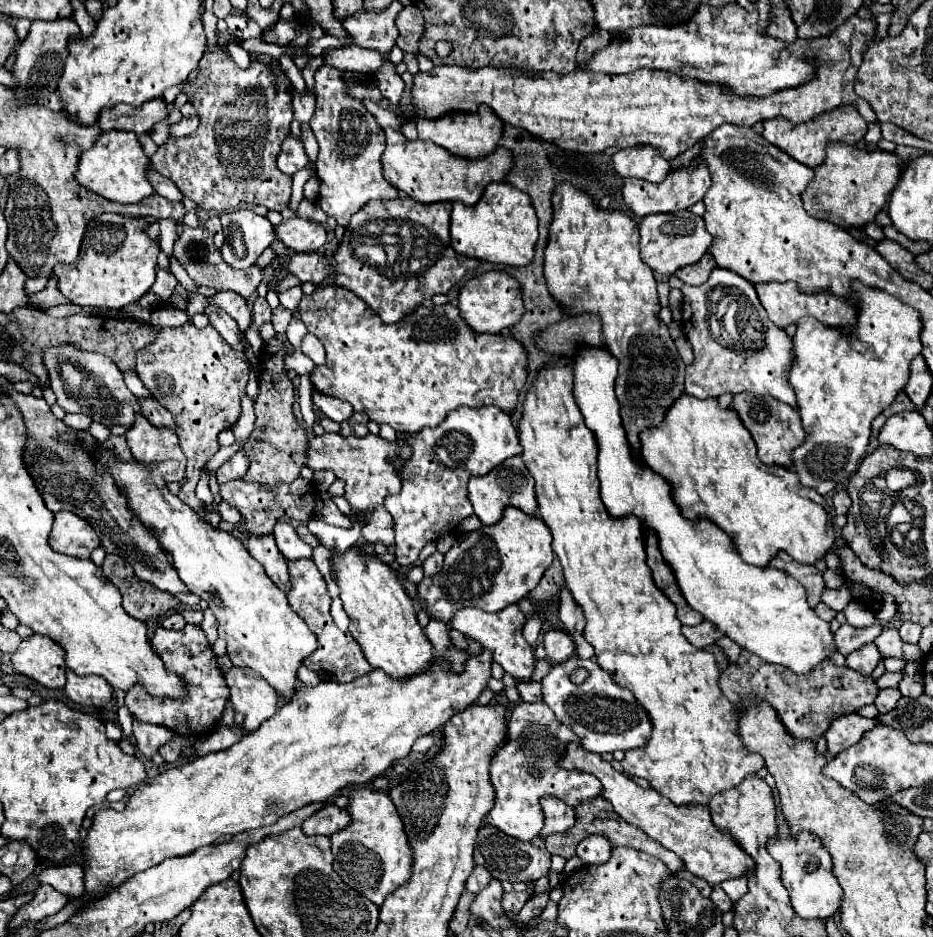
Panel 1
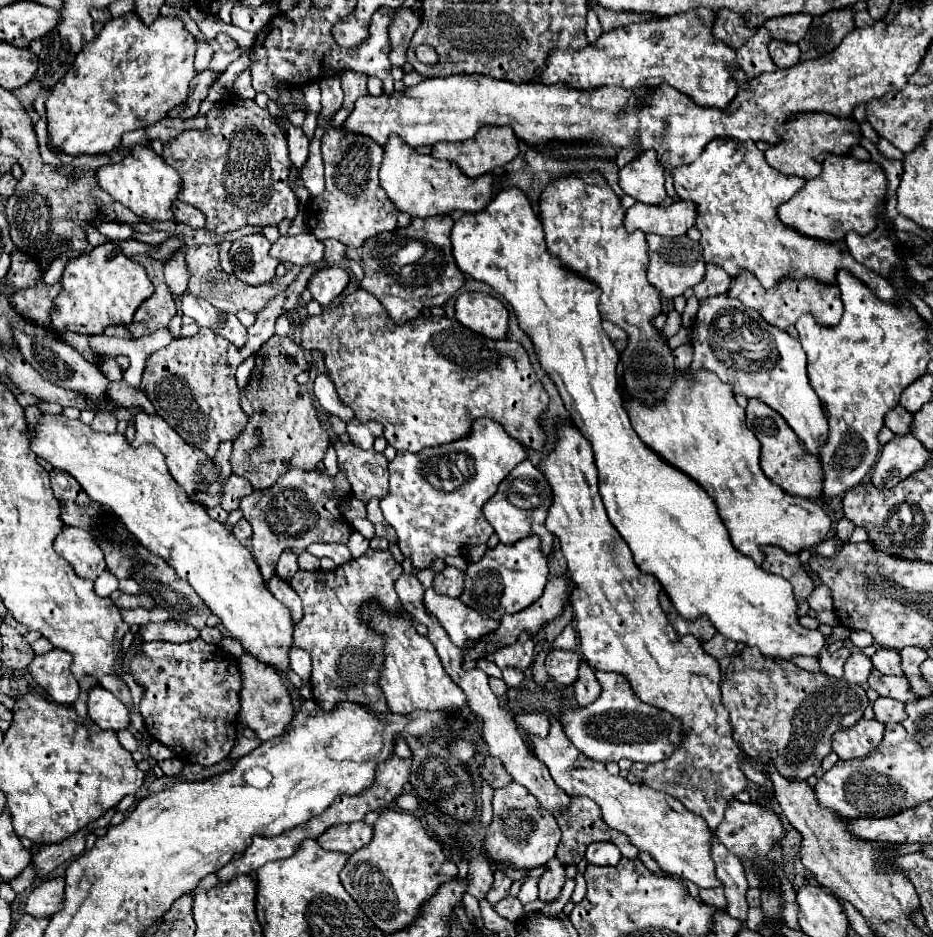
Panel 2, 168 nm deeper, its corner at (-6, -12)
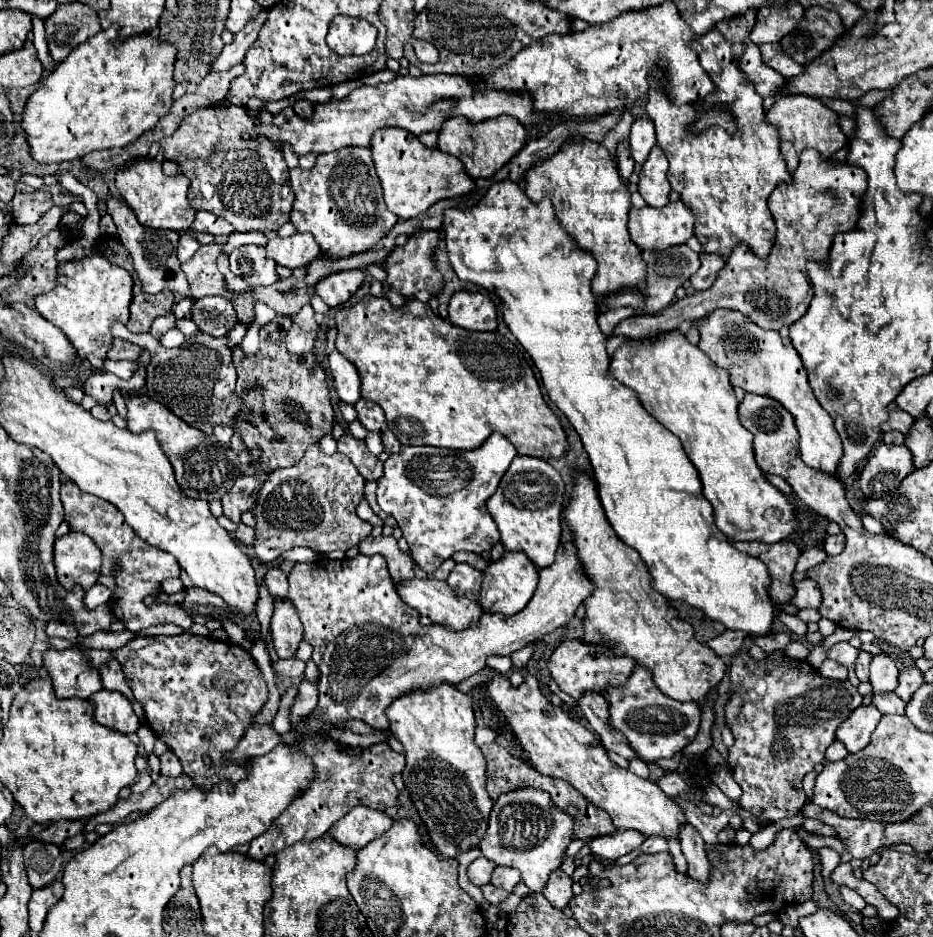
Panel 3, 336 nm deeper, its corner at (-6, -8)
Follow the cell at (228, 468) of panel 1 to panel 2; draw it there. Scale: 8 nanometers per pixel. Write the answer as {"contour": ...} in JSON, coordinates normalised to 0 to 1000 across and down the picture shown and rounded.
{"contour":[[[248,506],[248,508],[243,510],[243,514],[241,514],[241,529],[239,529],[237,542],[239,542],[241,546],[254,544],[258,531],[263,531],[263,529],[269,527],[269,525],[271,525],[271,519],[267,517],[267,512]]]}

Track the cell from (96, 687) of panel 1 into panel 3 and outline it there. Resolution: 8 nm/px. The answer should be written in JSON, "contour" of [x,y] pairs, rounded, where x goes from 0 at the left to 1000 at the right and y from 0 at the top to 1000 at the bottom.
{"contour":[[[106,736],[98,741],[95,749],[102,753],[102,768],[115,777],[123,777],[132,783],[147,781],[149,766],[145,764],[140,749],[130,739]]]}

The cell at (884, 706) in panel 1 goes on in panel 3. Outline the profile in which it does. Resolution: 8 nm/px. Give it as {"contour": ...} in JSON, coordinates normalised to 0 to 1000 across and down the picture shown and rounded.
{"contour":[[[959,739],[936,741],[936,751],[942,756],[944,762],[970,762],[970,749]]]}

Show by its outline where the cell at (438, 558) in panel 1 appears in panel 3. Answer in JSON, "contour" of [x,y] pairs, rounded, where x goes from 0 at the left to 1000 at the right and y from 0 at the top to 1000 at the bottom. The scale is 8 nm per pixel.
{"contour":[[[488,602],[486,610],[479,617],[479,623],[488,630],[488,634],[511,640],[516,619],[518,619],[518,610],[505,606],[503,602]]]}

